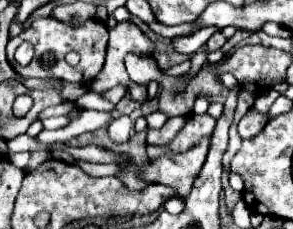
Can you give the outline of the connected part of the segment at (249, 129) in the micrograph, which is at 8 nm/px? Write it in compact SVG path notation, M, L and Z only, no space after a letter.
M252 107L252 109L248 109L248 113L240 119L240 123L238 123L238 133L240 133L242 139L250 139L250 137L258 135L260 129L262 129L268 121L269 116L267 113L258 113L258 111Z

